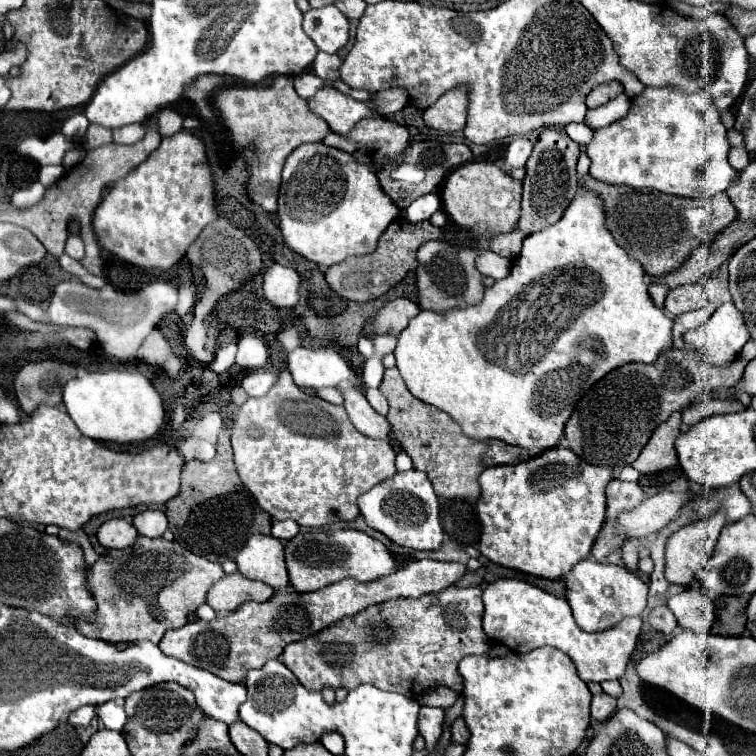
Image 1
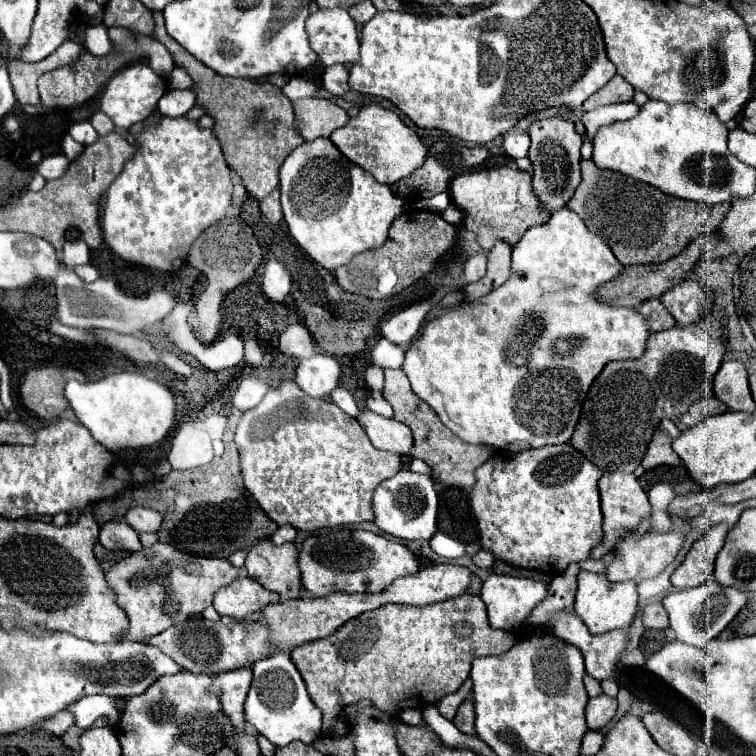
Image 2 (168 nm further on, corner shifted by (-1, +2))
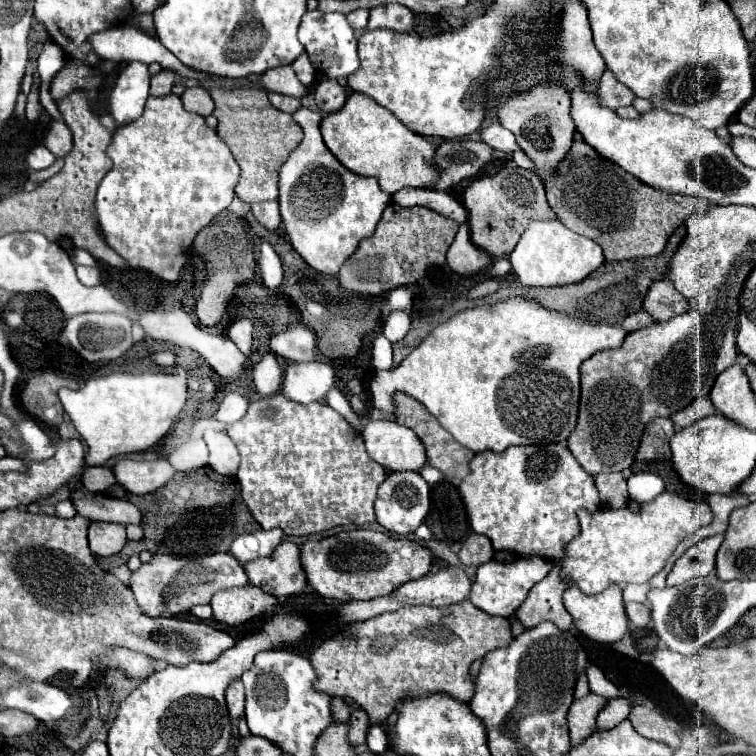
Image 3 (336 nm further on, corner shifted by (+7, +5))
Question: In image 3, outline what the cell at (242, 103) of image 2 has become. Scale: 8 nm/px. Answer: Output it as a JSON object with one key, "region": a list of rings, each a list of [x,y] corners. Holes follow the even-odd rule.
{"region":[[[210,88],[212,100],[216,104],[214,116],[218,118],[218,136],[232,150],[236,162],[240,164],[240,182],[236,186],[236,196],[246,204],[256,204],[264,200],[278,198],[278,172],[288,156],[302,142],[302,130],[294,118],[282,110],[276,110],[268,94],[260,88],[236,88],[222,90]]]}

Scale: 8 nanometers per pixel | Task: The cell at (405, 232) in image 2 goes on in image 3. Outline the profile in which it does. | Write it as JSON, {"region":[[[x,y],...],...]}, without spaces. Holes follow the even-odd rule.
{"region":[[[398,204],[386,206],[376,232],[362,240],[358,250],[344,262],[338,280],[344,288],[358,294],[384,294],[396,286],[416,284],[430,266],[446,262],[446,252],[454,242],[458,224],[430,208],[412,206],[404,208]]]}

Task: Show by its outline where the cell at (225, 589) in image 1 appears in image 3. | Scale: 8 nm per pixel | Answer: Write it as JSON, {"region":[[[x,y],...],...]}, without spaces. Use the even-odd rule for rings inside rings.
{"region":[[[256,586],[232,588],[216,592],[210,606],[214,610],[214,618],[218,622],[238,626],[244,624],[264,612],[270,612],[278,600]]]}

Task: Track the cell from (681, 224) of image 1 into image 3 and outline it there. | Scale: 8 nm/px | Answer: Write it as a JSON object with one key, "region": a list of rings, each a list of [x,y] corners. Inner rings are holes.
{"region":[[[582,140],[572,142],[564,162],[560,162],[554,174],[544,180],[544,186],[548,204],[556,212],[558,220],[572,232],[600,244],[606,262],[658,256],[670,234],[682,226],[688,216],[710,206],[708,200],[668,194],[640,182],[614,162],[602,158]]]}

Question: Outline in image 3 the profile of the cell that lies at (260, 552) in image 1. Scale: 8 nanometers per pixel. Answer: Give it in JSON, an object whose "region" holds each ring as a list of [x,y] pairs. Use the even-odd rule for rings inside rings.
{"region":[[[282,542],[272,556],[256,558],[244,570],[254,586],[276,598],[298,594],[308,584],[300,564],[300,548],[294,542]]]}

